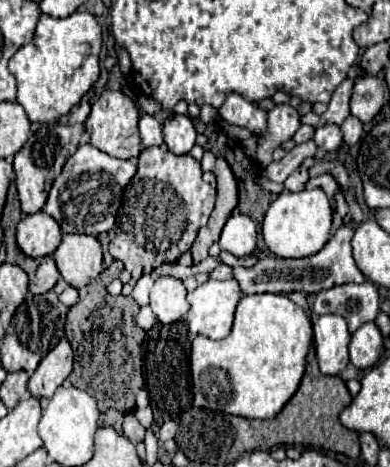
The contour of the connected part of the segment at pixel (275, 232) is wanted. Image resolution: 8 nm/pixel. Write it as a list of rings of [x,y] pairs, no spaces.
[[[321,188],[301,192],[283,190],[265,212],[261,230],[265,244],[273,256],[301,258],[301,256],[313,256],[313,252],[319,252],[325,246],[325,240],[329,240],[331,220],[333,212],[329,206],[329,198]]]

